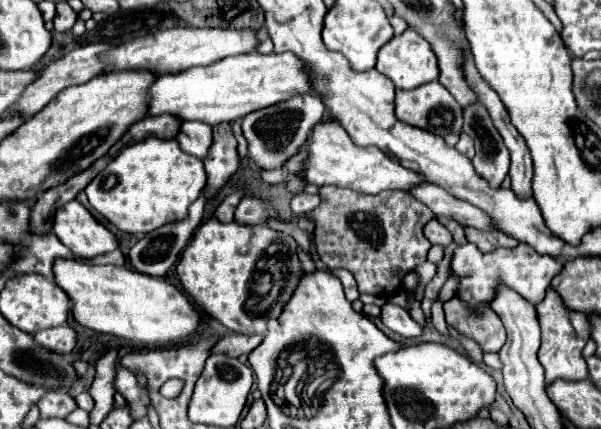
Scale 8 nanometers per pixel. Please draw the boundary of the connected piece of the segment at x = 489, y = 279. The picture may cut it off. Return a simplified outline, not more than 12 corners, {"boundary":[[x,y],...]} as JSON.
{"boundary":[[528,244],[452,252],[456,296],[490,306],[496,286],[536,306],[562,264]]}

